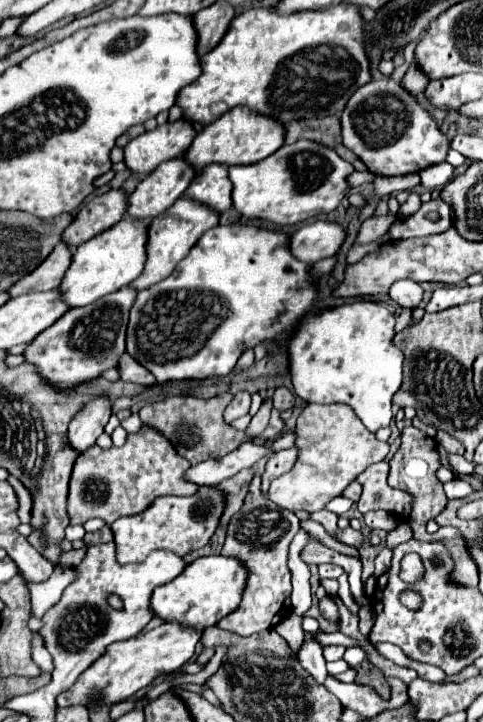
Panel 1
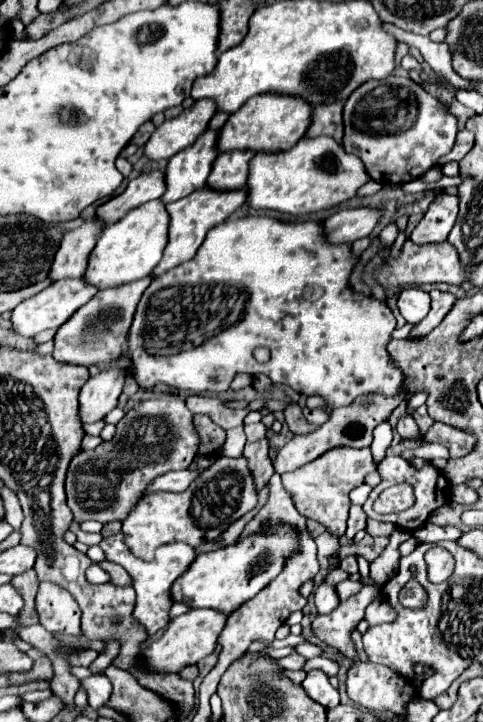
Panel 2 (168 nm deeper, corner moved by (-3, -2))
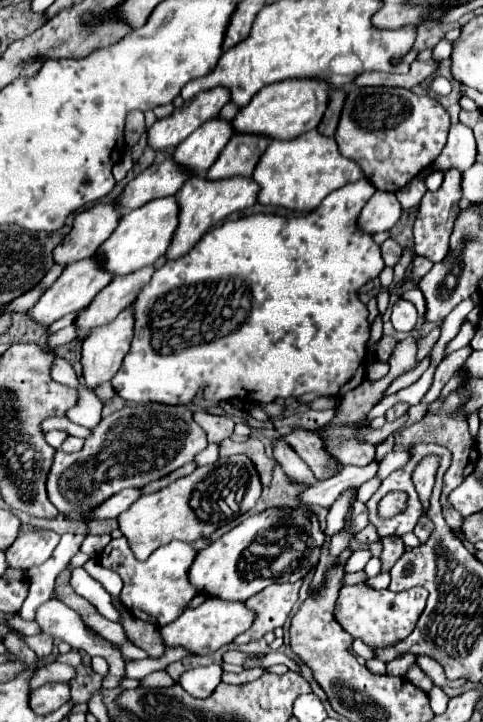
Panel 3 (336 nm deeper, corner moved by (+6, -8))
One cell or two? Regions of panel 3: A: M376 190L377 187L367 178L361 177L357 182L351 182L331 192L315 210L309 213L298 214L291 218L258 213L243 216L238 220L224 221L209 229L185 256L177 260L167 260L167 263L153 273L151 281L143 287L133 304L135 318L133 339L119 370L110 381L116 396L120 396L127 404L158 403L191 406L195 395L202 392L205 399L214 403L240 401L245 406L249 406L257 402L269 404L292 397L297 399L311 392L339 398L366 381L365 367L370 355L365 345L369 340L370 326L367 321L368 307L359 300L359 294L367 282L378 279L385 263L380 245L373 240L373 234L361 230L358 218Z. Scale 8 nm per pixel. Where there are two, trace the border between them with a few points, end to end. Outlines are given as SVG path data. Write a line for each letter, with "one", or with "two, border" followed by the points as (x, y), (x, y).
A: one

